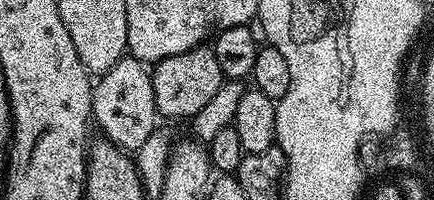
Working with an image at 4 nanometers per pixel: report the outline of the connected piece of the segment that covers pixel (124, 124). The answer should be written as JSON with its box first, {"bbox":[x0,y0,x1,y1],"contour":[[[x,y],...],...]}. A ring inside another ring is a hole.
{"bbox":[92,54,159,154],"contour":[[[126,54],[119,62],[115,62],[115,66],[111,66],[111,70],[107,70],[99,77],[93,86],[92,119],[96,125],[98,122],[101,126],[100,135],[104,139],[111,141],[115,146],[124,148],[130,154],[136,153],[137,149],[143,146],[143,142],[147,142],[147,138],[151,138],[151,134],[158,131],[159,113],[153,89],[153,73],[142,60]]]}

